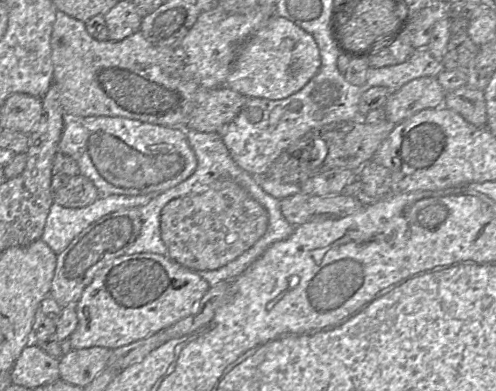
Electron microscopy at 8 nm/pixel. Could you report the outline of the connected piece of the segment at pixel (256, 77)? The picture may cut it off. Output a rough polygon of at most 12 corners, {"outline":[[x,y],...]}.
{"outline":[[273,16],[240,47],[225,86],[281,100],[320,66],[313,36]]}

